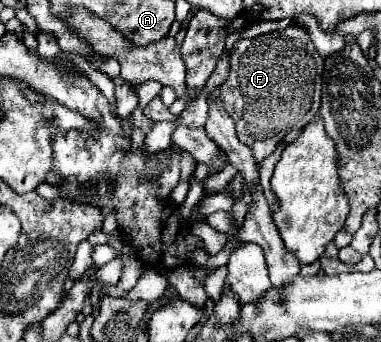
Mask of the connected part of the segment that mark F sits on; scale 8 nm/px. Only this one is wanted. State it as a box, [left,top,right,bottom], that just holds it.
[209,25,323,161]

